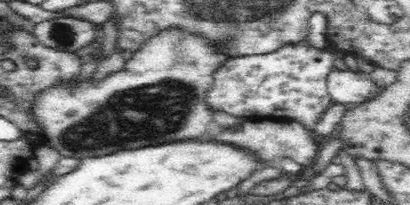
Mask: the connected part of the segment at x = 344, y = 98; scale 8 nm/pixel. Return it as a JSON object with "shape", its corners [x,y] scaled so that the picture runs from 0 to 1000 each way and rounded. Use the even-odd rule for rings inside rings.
{"shape":[[[820,327],[800,376],[802,459],[810,502],[820,512],[883,512],[895,493],[917,483],[944,429],[917,405],[890,351],[859,351],[827,341]],[[895,483],[895,493],[893,493]]]}

